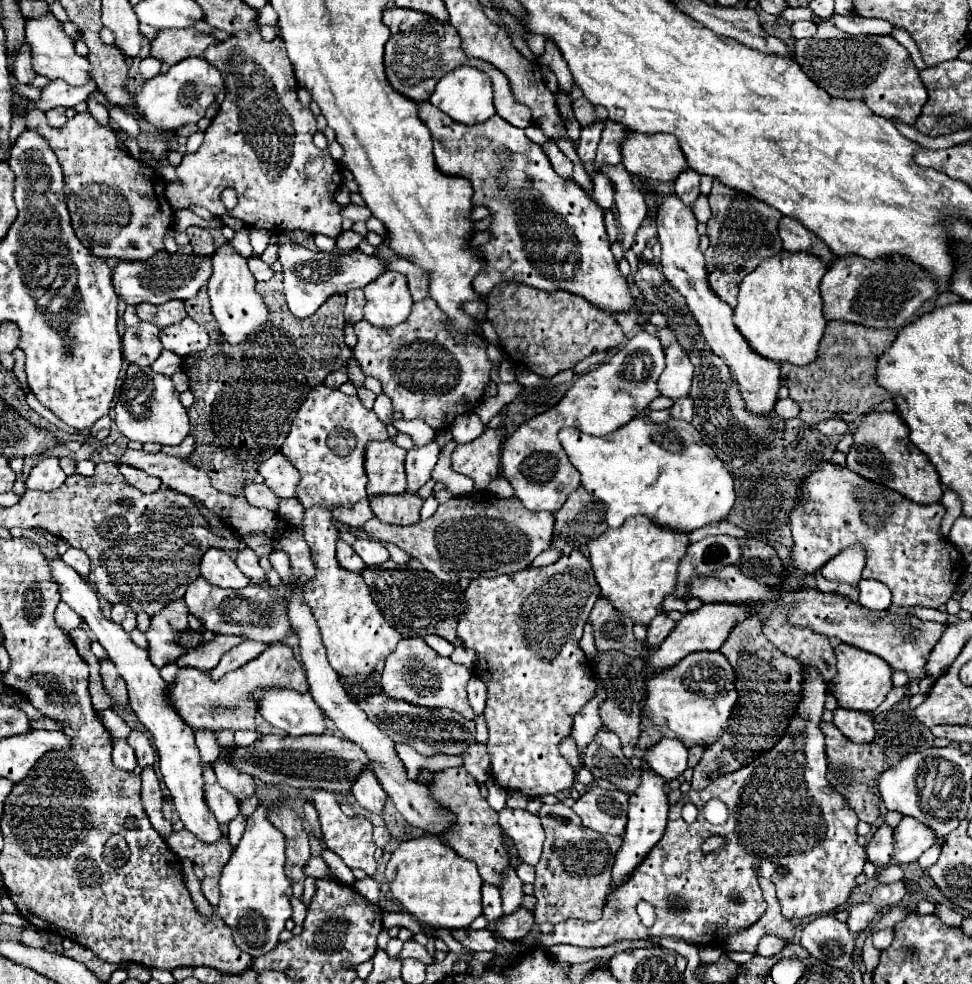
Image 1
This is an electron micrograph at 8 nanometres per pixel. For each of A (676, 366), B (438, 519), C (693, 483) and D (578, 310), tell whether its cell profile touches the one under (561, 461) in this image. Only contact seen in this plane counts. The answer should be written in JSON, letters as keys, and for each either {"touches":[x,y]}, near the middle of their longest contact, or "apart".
{"A":{"touches":[661,373]},"B":{"touches":[530,509]},"C":{"touches":[588,434]},"D":{"touches":[620,347]}}

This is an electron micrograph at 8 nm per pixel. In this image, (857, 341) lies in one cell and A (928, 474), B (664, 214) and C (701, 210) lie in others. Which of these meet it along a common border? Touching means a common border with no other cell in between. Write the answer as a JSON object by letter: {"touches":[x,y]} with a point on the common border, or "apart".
{"A":{"touches":[862,416]},"B":{"touches":[779,374]},"C":"apart"}

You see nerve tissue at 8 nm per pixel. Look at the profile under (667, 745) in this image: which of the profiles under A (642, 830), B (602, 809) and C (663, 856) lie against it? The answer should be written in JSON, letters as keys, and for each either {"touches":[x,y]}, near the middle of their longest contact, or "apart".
{"A":{"touches":[657,773]},"B":"apart","C":"apart"}

